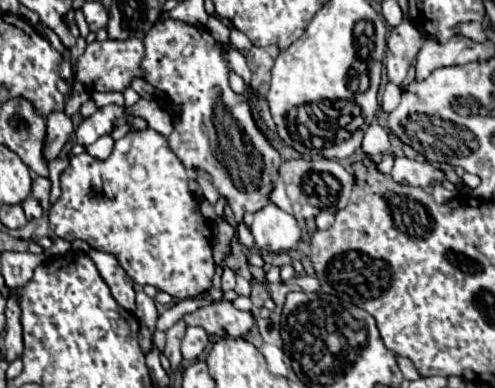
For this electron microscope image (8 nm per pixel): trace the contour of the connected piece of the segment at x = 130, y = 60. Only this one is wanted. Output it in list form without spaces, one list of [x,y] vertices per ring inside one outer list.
[[[139,39],[127,41],[93,41],[87,45],[85,53],[77,63],[77,79],[91,91],[121,91],[137,77],[145,77],[141,61],[145,57],[145,47]]]

